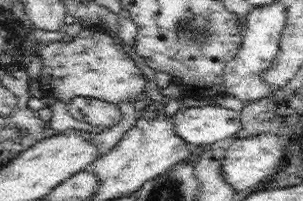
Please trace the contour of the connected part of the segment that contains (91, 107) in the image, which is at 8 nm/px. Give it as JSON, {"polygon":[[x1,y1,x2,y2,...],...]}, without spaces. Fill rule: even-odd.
{"polygon":[[77,96,66,104,66,108,78,120,107,128,117,124,122,117,117,104,98,98]]}

